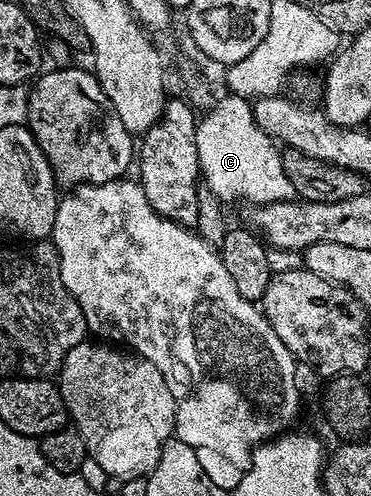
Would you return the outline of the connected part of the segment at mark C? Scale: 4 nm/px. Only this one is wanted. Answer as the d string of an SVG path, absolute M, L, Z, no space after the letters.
M231 93L224 95L196 124L195 143L203 182L224 201L240 197L257 205L293 200L295 189L282 167L281 150L253 119L251 100Z

